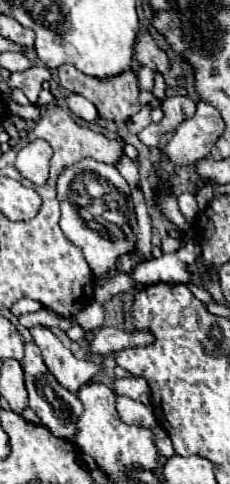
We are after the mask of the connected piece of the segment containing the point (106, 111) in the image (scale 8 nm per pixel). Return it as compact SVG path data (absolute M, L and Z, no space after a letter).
M63 65L57 69L57 77L59 77L59 83L67 89L67 91L73 91L73 93L79 93L83 95L85 99L89 99L97 111L99 111L99 117L103 119L109 119L109 121L115 121L115 123L125 123L131 115L135 115L141 105L139 105L139 87L137 87L137 77L133 71L127 71L127 73L121 73L117 77L111 77L111 79L95 79L95 77L89 77L85 73L81 73L79 69L75 69L73 65Z

